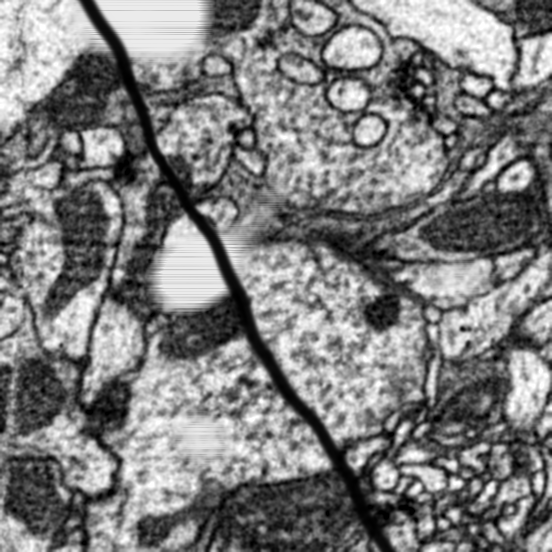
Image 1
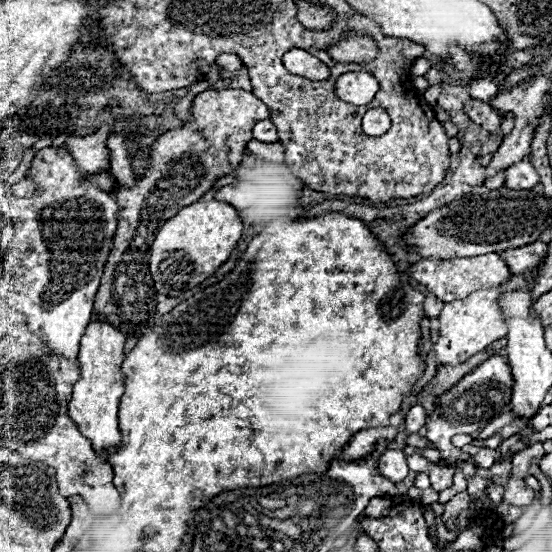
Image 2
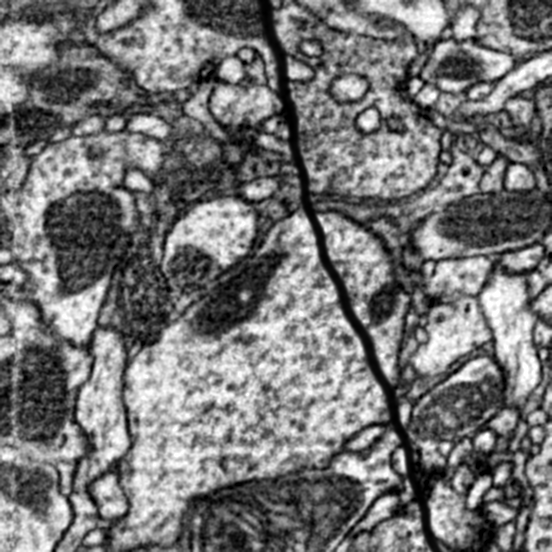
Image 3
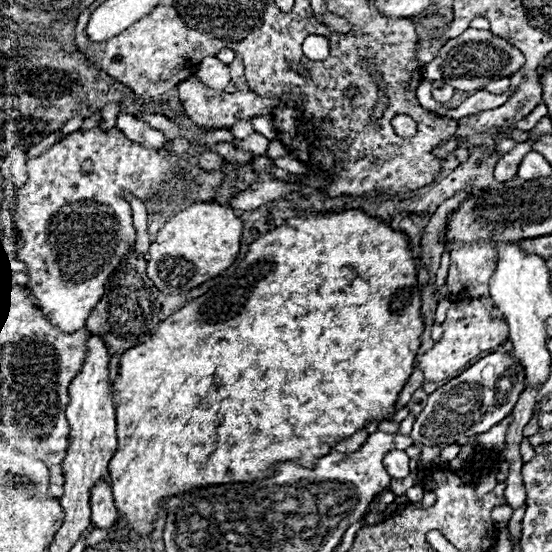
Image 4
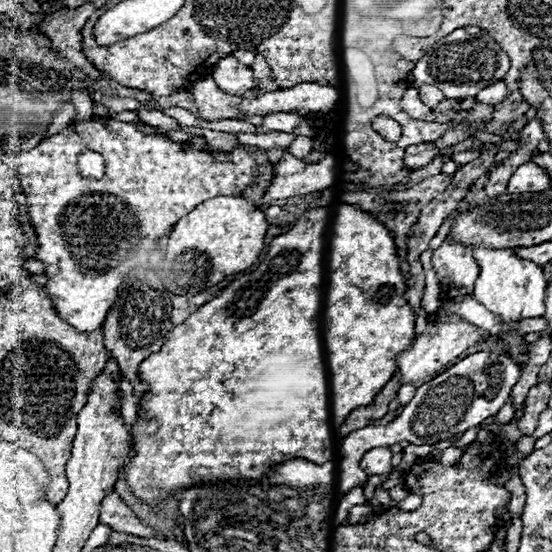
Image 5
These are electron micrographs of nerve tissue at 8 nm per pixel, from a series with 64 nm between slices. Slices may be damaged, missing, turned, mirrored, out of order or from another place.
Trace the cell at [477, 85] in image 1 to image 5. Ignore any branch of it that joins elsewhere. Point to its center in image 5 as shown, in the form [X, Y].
[493, 95]

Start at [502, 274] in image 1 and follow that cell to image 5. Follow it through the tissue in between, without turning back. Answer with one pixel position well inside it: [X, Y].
[540, 255]

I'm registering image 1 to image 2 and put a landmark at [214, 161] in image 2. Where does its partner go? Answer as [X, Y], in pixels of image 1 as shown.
[196, 174]

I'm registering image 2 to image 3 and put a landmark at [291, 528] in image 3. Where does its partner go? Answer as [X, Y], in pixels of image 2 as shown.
[286, 529]

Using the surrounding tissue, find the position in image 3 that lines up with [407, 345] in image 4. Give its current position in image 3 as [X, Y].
[393, 344]

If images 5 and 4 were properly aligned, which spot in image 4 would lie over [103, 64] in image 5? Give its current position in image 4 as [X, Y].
[96, 63]

